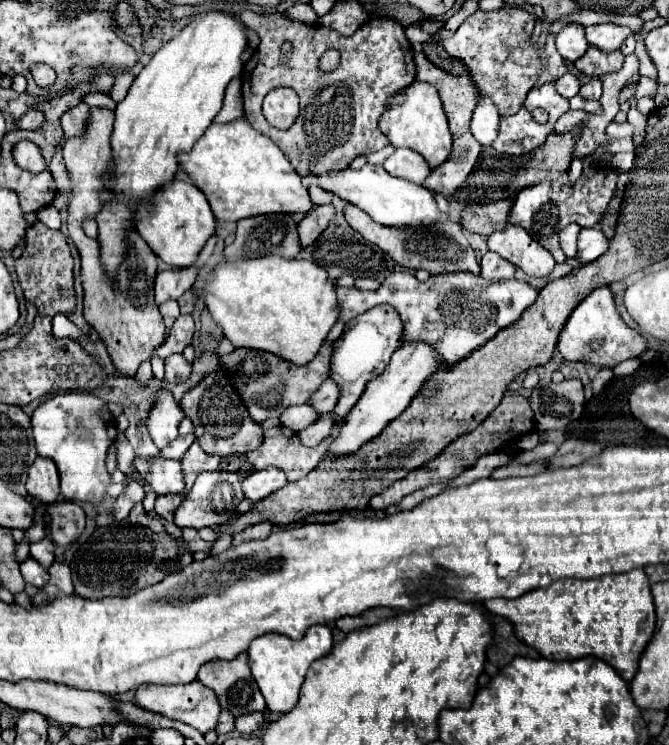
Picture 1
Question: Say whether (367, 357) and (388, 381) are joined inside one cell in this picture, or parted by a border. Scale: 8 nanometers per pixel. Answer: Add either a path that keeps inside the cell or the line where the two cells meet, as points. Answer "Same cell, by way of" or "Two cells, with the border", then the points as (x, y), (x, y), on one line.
Two cells, with the border (356, 405), (365, 391), (367, 382), (377, 378), (377, 376), (380, 376), (385, 371), (391, 356), (400, 345), (404, 344), (404, 341)

